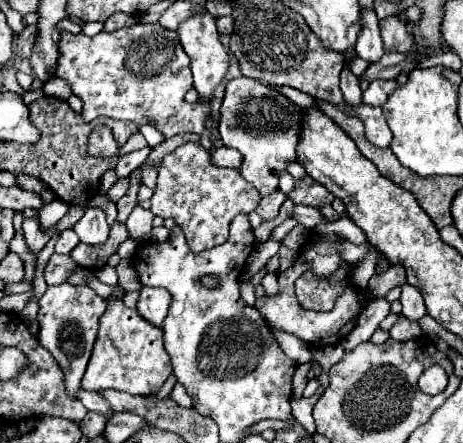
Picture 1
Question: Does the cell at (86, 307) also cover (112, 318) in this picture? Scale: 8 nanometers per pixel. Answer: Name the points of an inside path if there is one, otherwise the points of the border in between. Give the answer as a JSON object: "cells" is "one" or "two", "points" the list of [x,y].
{"cells":"two","points":[[80,388],[80,380],[83,379],[85,371],[87,371],[87,365],[91,360],[93,347],[98,335],[99,319],[106,311],[106,300]]}

